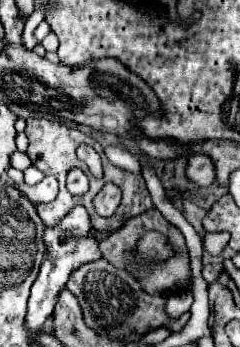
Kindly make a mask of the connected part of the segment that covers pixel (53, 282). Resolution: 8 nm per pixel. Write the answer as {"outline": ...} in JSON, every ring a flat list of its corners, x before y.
{"outline":[[76,208,72,210,60,226,56,228,46,228,44,232,44,240,48,242,48,258,44,260,40,274,32,286,32,294,28,300,28,328,30,330,42,330,46,318,54,312,56,306,56,298,60,294,60,290,64,290,64,284,68,282,68,276,76,270,76,266,92,262,92,260,100,260,102,254,98,250,98,240,90,236,92,226,90,226,90,218,88,212,84,208]]}

